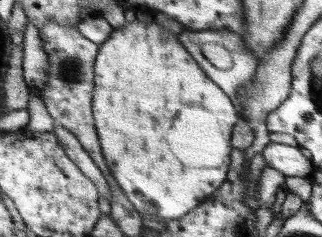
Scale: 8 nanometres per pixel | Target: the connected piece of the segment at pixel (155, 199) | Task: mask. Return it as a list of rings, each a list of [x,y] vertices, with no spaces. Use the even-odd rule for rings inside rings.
[[[138,20],[126,22],[122,27],[114,28],[110,38],[102,45],[95,58],[95,93],[94,116],[96,131],[103,149],[103,157],[107,160],[110,173],[115,182],[127,195],[128,201],[142,217],[157,221],[176,221],[188,212],[204,203],[208,195],[212,195],[227,179],[230,171],[230,157],[224,161],[224,169],[219,167],[184,167],[182,161],[170,151],[166,143],[166,133],[178,115],[178,105],[184,109],[186,105],[202,105],[214,113],[218,119],[218,127],[222,133],[224,147],[230,155],[230,133],[238,121],[236,107],[230,101],[231,95],[215,82],[212,83],[198,63],[192,59],[191,52],[182,47],[183,43],[172,35],[168,29],[153,21],[141,23]]]

